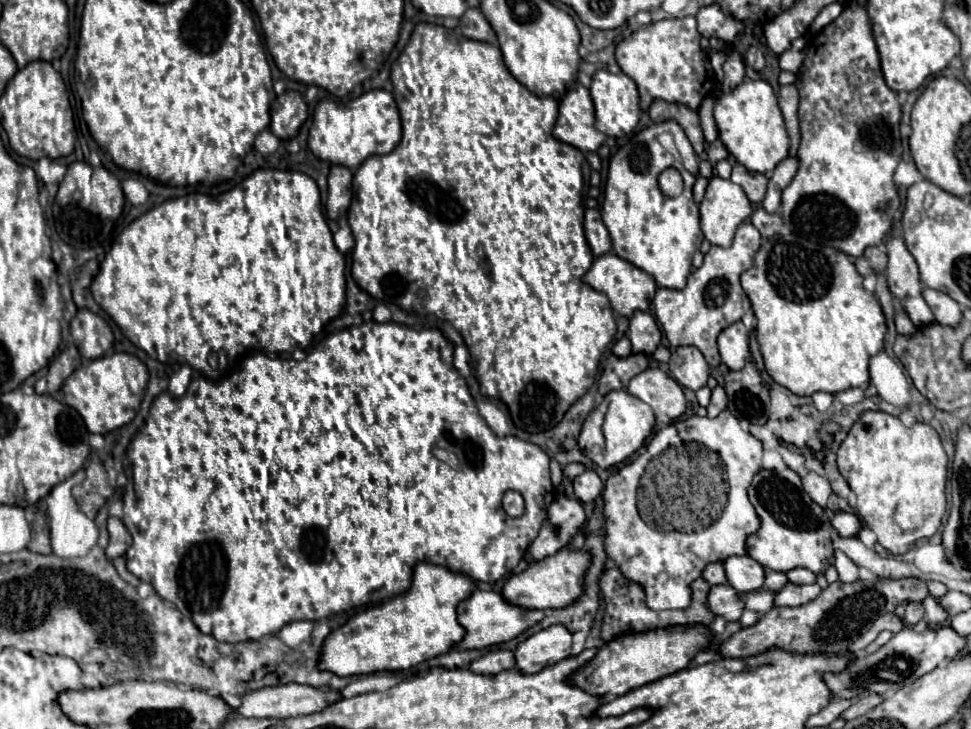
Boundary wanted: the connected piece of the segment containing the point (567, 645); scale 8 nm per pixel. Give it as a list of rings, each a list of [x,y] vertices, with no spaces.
[[[551,625],[525,641],[515,649],[515,667],[529,675],[555,665],[569,657],[571,653],[571,633],[563,625]]]

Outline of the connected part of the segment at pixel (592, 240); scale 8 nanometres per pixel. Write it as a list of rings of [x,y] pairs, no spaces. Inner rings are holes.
[[[585,209],[585,237],[589,247],[593,249],[593,255],[605,255],[611,251],[611,237],[607,227],[603,225],[599,209]]]

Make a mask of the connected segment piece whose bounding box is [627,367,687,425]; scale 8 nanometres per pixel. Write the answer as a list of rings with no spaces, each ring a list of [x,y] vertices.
[[[649,367],[629,381],[627,391],[653,407],[659,423],[673,423],[685,413],[687,401],[681,385],[659,367]]]

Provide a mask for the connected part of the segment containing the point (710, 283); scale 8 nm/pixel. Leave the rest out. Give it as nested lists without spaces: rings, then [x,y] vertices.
[[[741,223],[741,227],[737,227],[731,247],[727,249],[711,247],[705,253],[705,263],[689,275],[687,285],[683,289],[665,289],[665,287],[657,289],[653,309],[671,347],[695,345],[705,355],[711,367],[717,367],[721,363],[717,351],[717,335],[727,325],[739,321],[745,315],[745,311],[751,309],[751,303],[745,291],[741,289],[739,277],[753,265],[753,257],[759,247],[761,247],[759,231],[751,223]]]

